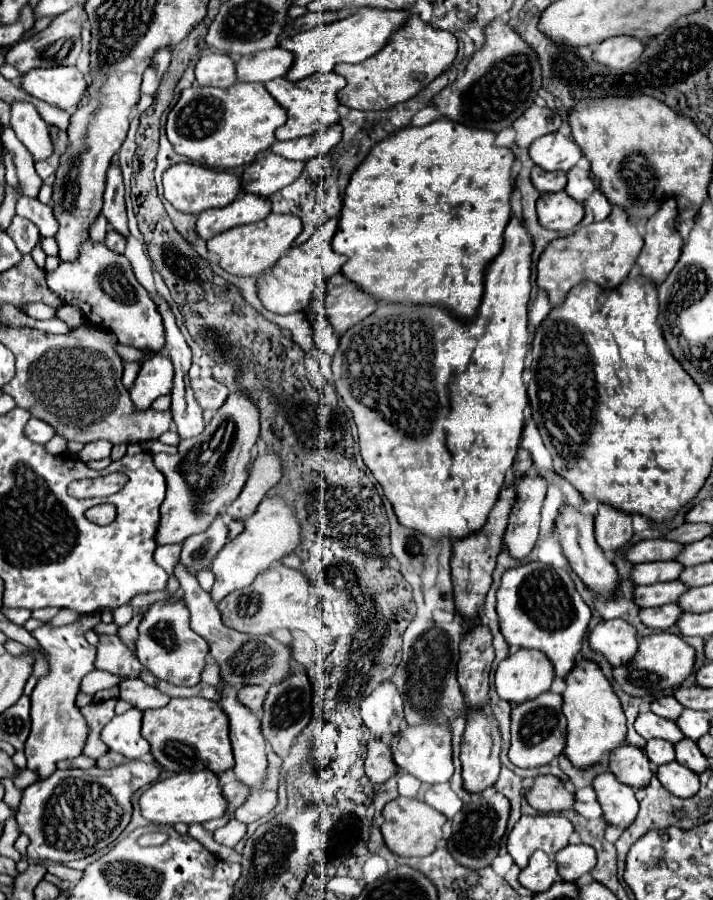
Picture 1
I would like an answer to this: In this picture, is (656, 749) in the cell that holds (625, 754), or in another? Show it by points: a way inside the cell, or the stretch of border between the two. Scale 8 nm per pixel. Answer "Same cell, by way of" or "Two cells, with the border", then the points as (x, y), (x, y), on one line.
Two cells, with the border (644, 750), (645, 754), (648, 756), (648, 759), (651, 761), (651, 764), (653, 764), (654, 769)

